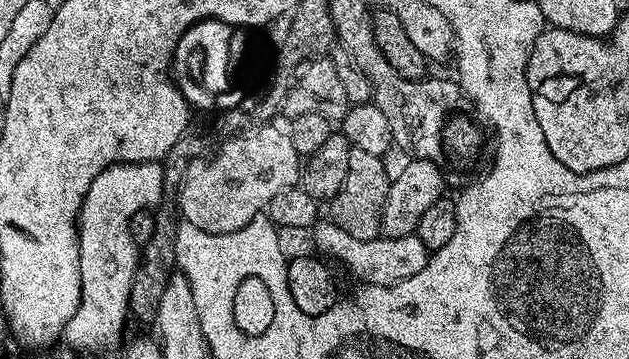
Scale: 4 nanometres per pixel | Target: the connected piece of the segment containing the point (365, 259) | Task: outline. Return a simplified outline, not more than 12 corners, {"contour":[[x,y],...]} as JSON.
{"contour":[[331,218],[311,229],[319,251],[361,285],[397,284],[428,265],[414,234],[374,240]]}

